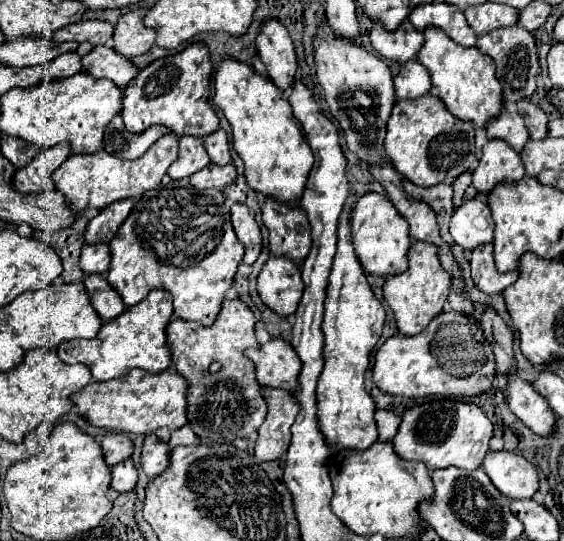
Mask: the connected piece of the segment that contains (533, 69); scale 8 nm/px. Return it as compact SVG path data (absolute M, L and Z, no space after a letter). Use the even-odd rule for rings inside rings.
M512 25L512 29L494 29L492 33L484 33L476 39L476 47L490 55L496 63L496 77L502 85L504 99L516 103L520 99L528 99L536 89L536 73L538 73L538 53L532 33L522 25Z

